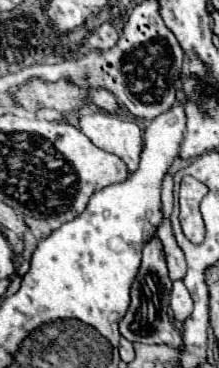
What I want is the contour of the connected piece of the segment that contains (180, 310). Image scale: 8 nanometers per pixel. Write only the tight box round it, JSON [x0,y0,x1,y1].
[171,281,193,321]

